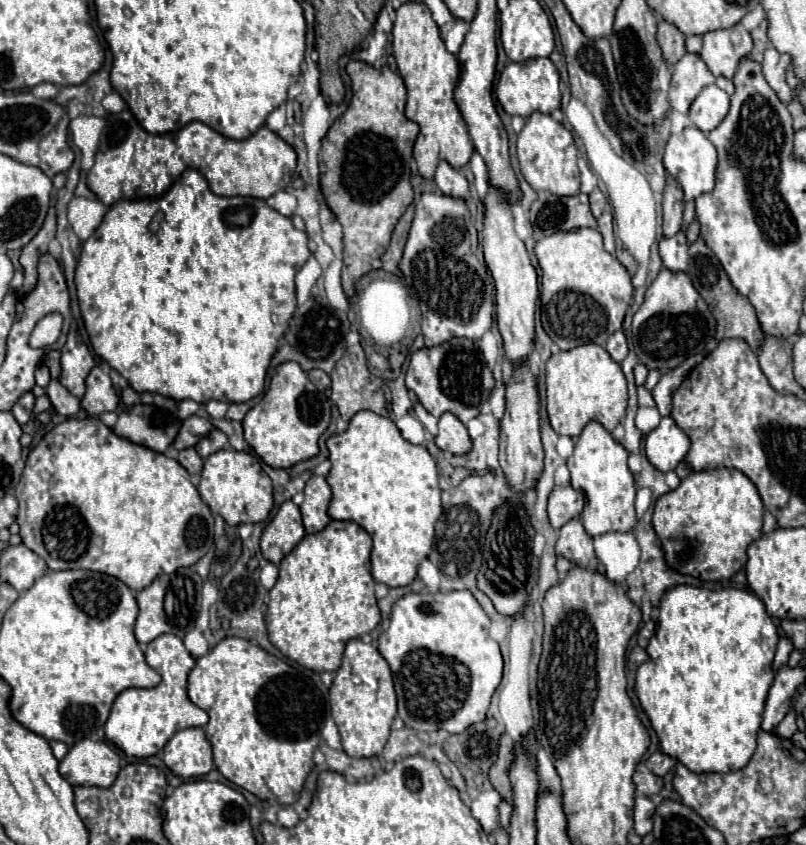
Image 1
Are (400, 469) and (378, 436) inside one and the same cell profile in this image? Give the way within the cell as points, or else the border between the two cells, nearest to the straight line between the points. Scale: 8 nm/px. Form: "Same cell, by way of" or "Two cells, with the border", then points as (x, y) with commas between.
Same cell, by way of (391, 453)

